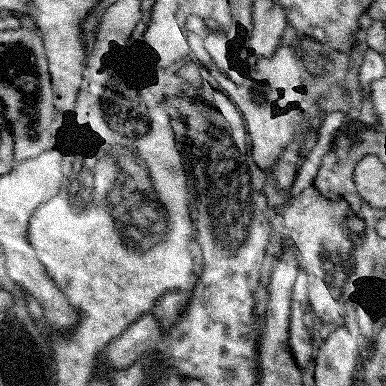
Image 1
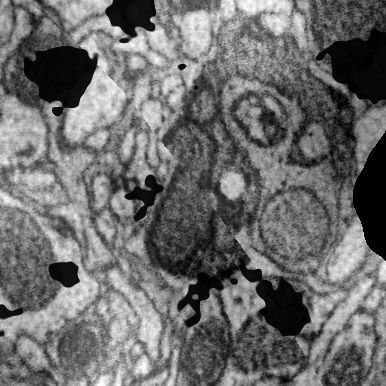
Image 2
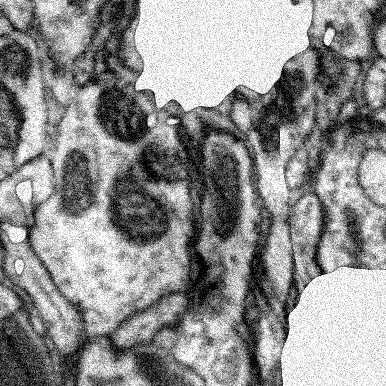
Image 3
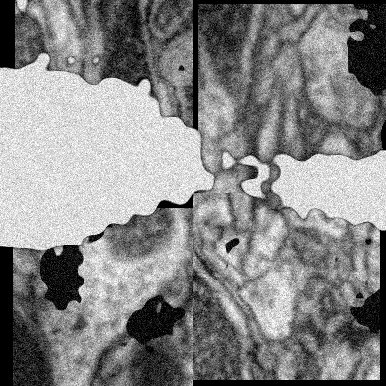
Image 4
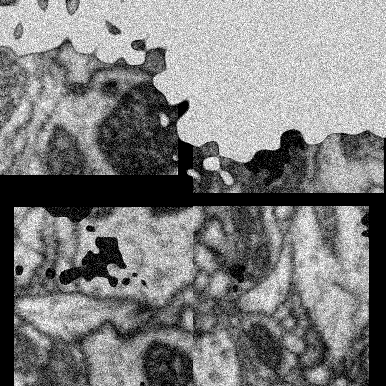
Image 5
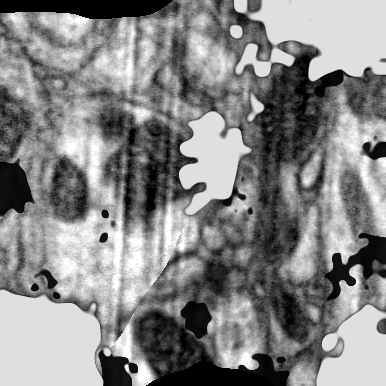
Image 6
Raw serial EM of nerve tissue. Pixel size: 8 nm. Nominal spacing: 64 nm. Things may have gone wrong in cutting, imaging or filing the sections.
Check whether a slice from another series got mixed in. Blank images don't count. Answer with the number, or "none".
2

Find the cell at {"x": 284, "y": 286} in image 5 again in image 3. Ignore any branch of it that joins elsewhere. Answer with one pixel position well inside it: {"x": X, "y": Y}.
{"x": 306, "y": 221}

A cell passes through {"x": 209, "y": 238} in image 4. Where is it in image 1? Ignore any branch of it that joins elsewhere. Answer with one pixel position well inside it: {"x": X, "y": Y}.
{"x": 194, "y": 24}

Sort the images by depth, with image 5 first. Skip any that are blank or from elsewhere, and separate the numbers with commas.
5, 6, 3, 1, 4

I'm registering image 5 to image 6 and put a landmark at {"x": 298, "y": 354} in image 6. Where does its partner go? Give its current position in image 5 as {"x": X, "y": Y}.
{"x": 272, "y": 383}

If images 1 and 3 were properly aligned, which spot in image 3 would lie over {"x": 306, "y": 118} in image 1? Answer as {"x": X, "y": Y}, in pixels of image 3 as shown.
{"x": 312, "y": 119}

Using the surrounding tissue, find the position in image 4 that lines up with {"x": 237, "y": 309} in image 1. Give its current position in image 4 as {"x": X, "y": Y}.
{"x": 232, "y": 104}

